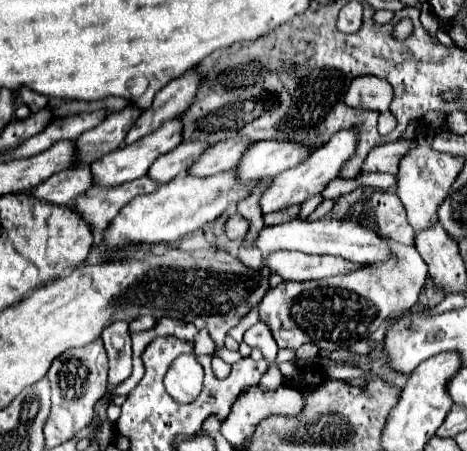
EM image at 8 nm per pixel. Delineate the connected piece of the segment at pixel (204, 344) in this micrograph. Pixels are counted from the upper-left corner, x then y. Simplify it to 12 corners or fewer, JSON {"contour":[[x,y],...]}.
{"contour":[[208,330],[194,336],[195,354],[214,350]]}

